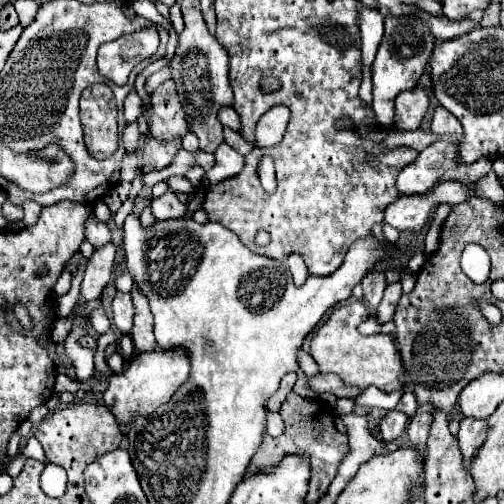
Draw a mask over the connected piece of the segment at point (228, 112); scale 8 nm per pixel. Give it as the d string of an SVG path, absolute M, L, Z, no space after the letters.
M222 107L220 113L218 113L218 119L222 121L224 127L228 127L228 129L232 129L236 133L240 131L240 121L238 121L238 115L236 115L236 111L232 107Z

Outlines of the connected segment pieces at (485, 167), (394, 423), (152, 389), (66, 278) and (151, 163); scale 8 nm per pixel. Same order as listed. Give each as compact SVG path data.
M458 155L458 169L455 171L448 171L442 176L442 180L454 180L460 181L460 183L474 183L478 181L480 177L484 177L492 167L492 161L488 159L478 159L476 163L472 165L464 165L460 155Z
M388 411L388 415L380 421L382 441L384 441L384 443L390 443L390 441L398 439L398 437L406 431L406 423L408 423L408 417L406 417L404 413Z
M111 329L100 335L97 341L98 347L95 352L94 364L96 370L104 371L109 375L107 389L102 395L102 401L112 411L116 421L124 425L124 423L132 423L140 415L148 417L160 405L164 405L176 393L176 389L188 379L190 361L188 361L188 353L184 353L184 349L174 349L174 351L154 349L154 351L146 351L146 353L132 357L130 365L122 373L114 373L108 367L104 357L106 347L114 342L115 333Z
M66 266L53 288L55 298L60 298L69 292L73 277L72 274L73 271L68 266Z
M154 137L144 139L144 143L142 143L142 159L144 159L142 173L164 169L172 161L172 157L176 155L178 149L180 149L180 141L172 141L170 145L160 145Z

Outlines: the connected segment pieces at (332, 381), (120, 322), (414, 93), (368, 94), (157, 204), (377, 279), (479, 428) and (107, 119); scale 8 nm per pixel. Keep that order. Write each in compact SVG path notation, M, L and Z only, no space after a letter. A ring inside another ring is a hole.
M328 373L328 375L316 375L316 377L308 379L308 383L310 383L310 387L312 387L316 393L328 391L328 393L332 393L332 395L336 395L336 397L352 397L352 399L354 399L354 397L358 397L358 395L364 393L364 389L360 389L360 387L350 387L350 385L346 385L340 377L332 375L332 373Z
M116 293L114 301L112 301L112 309L114 309L114 325L122 331L122 333L130 333L132 329L132 319L134 319L134 305L132 305L132 295L130 293Z
M422 87L408 89L396 97L396 123L392 125L398 131L414 131L420 127L422 117L428 111L428 93Z
M360 5L360 35L362 35L362 85L360 99L364 105L372 103L372 83L370 67L376 57L376 49L384 35L384 17L378 11L372 11Z
M166 191L162 197L156 197L152 199L150 203L152 207L152 213L158 221L164 221L164 219L180 219L188 213L188 207L178 201L178 197L172 193L172 191Z
M372 271L362 279L362 289L364 289L364 303L370 309L376 309L382 301L386 283L384 283L384 271Z
M464 417L460 421L460 431L458 431L458 445L462 451L462 463L466 471L470 471L470 463L474 461L478 449L484 445L488 437L488 423L480 419L470 419Z
M106 83L90 85L80 99L84 141L94 159L108 159L118 149L116 99Z

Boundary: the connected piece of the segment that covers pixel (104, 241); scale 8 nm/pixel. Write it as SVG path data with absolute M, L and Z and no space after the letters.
M92 217L92 219L88 221L84 235L86 235L86 239L88 239L96 249L112 243L112 231L110 231L110 227L108 227L106 223L98 221L96 217Z

